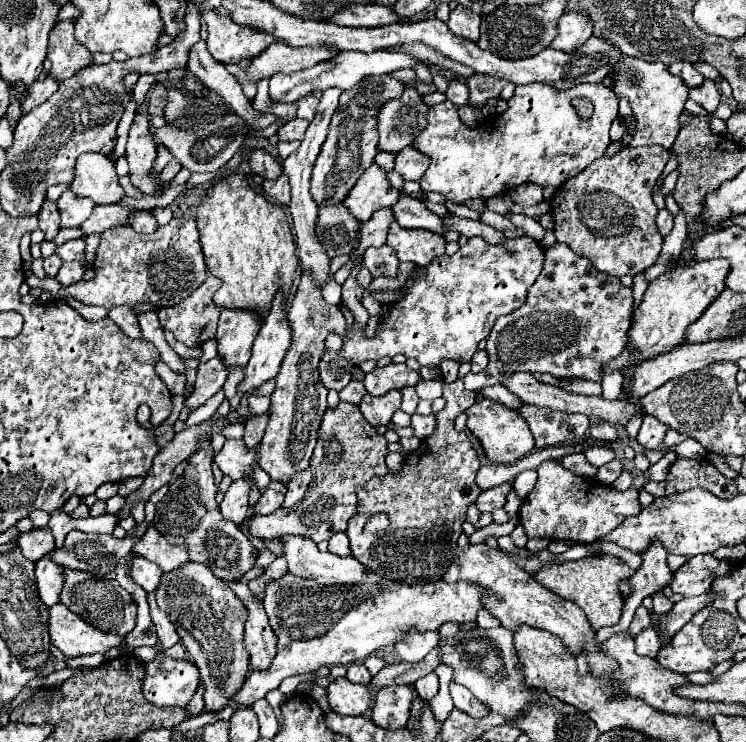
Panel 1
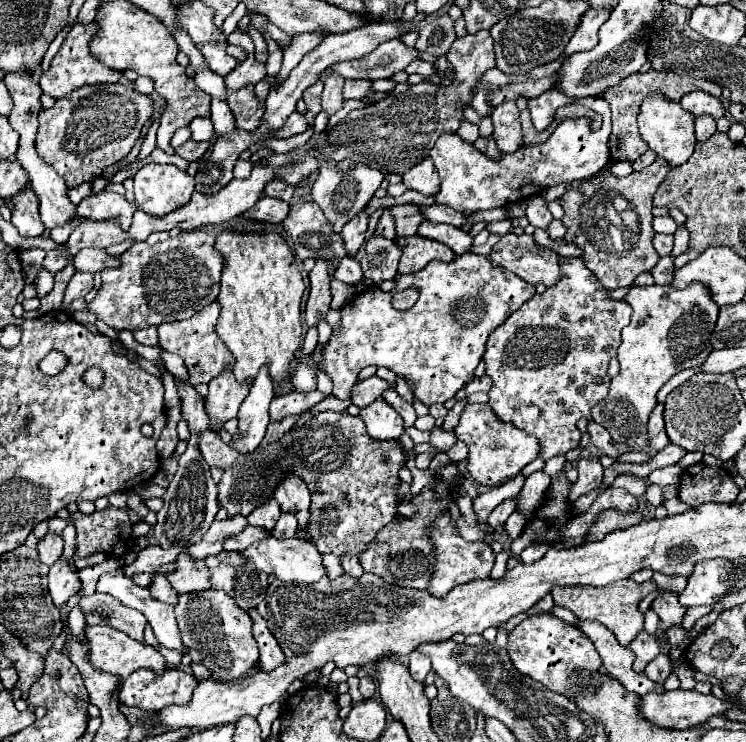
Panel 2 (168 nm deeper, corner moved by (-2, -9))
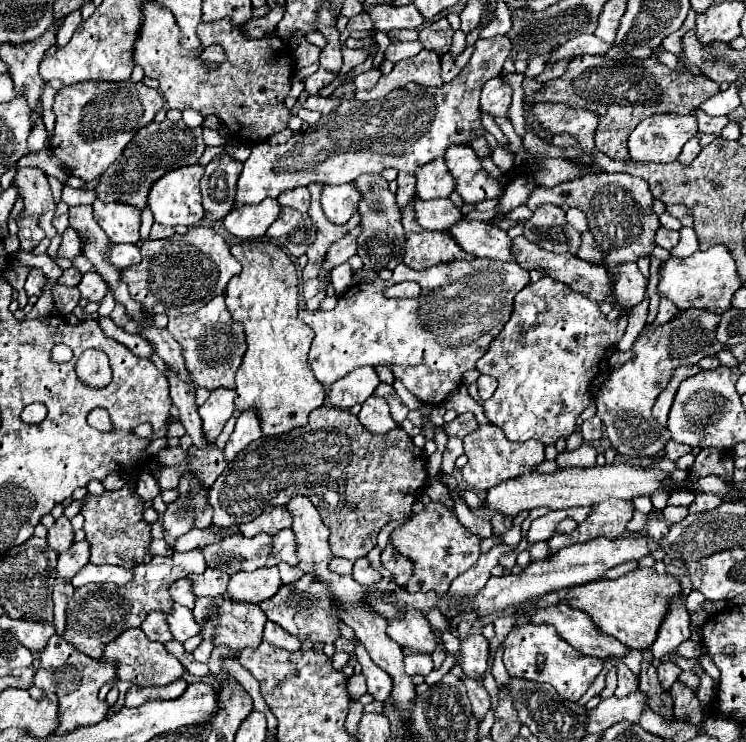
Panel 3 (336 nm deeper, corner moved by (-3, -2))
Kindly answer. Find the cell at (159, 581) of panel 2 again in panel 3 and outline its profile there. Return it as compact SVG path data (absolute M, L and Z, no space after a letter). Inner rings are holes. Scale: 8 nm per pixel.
M178 579L178 581L174 581L170 585L170 597L176 603L182 603L188 609L192 609L194 607L194 601L196 601L196 597L194 597L194 593L190 589L190 581L186 581L186 579Z

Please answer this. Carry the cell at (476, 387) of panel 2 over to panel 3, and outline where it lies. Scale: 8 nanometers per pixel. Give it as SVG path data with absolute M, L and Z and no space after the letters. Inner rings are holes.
M480 375L478 381L476 381L476 385L478 385L478 395L480 395L480 399L488 399L488 397L494 393L494 389L496 389L496 383L492 381L490 375Z

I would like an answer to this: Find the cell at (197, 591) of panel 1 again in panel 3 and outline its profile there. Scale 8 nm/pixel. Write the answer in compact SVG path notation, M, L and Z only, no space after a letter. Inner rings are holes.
M198 597L194 605L194 619L200 625L202 639L210 639L214 647L226 647L236 653L240 653L246 647L258 647L266 623L266 615L258 605L238 603L224 597Z

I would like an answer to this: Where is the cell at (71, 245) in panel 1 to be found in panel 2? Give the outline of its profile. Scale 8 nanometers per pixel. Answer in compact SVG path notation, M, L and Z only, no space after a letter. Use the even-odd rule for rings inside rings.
M85 248L75 256L75 268L79 272L101 272L105 268L119 268L121 262L117 256L111 256L107 250L97 248Z

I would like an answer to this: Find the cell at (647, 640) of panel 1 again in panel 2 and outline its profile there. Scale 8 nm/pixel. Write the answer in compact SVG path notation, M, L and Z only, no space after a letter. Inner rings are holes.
M659 654L655 660L651 660L645 668L645 674L649 676L649 680L653 680L655 684L663 684L667 680L667 676L671 674L671 660L665 654Z

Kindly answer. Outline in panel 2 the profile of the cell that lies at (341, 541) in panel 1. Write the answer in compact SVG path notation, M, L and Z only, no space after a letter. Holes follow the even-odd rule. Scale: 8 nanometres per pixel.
M341 556L341 566L343 566L345 574L349 574L353 578L361 578L363 576L363 568L361 568L357 556Z

